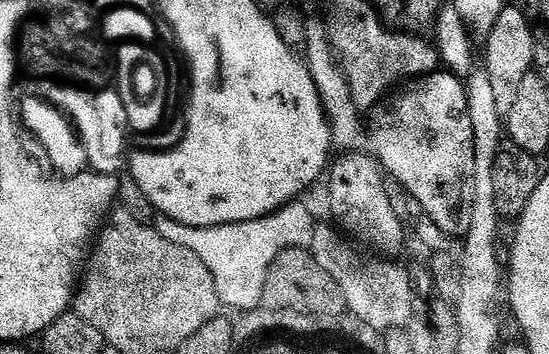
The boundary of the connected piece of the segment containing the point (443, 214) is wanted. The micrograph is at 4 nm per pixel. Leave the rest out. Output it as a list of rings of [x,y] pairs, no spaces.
[[[439,71],[405,82],[397,92],[383,97],[373,109],[369,110],[368,137],[369,133],[368,149],[379,166],[391,178],[394,176],[414,196],[415,203],[422,208],[421,212],[430,217],[440,231],[447,235],[454,235],[458,229],[458,212],[461,209],[463,212],[464,202],[467,200],[474,175],[472,123],[468,115],[463,78],[456,77],[449,71]]]

